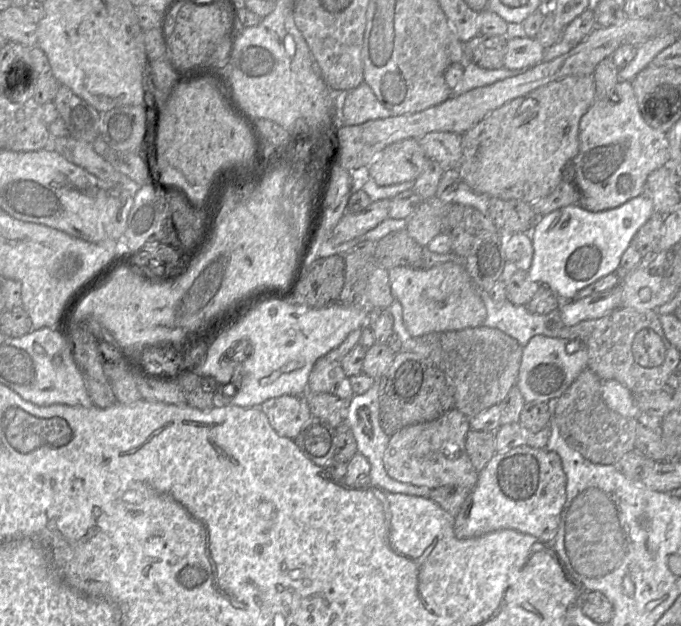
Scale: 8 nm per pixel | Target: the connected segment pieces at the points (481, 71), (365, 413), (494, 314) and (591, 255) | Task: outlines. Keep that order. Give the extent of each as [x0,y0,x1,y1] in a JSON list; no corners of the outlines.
[[452,62,524,96],[345,382,431,497],[476,287,565,347],[527,194,654,301]]

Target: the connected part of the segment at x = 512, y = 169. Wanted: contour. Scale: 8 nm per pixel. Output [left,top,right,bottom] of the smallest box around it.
[458,76,596,204]

